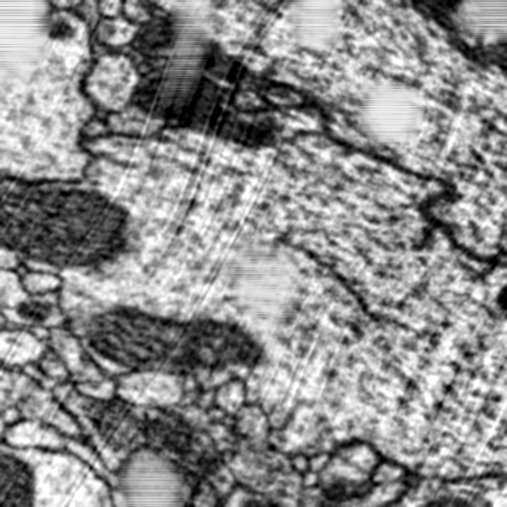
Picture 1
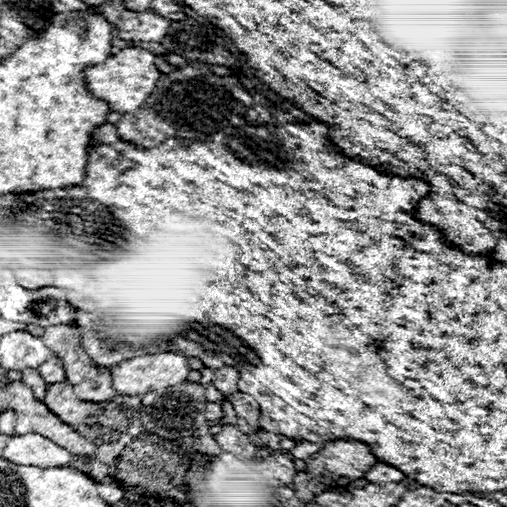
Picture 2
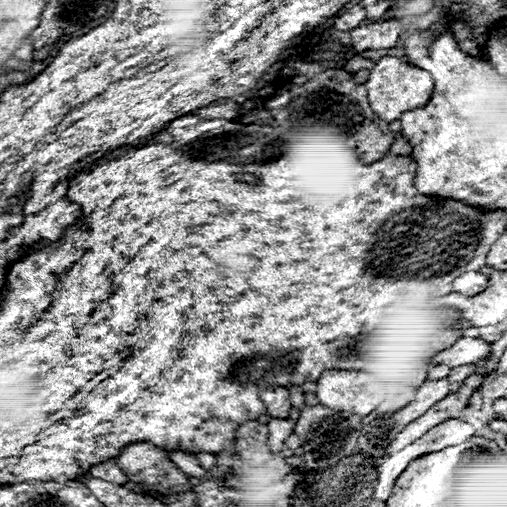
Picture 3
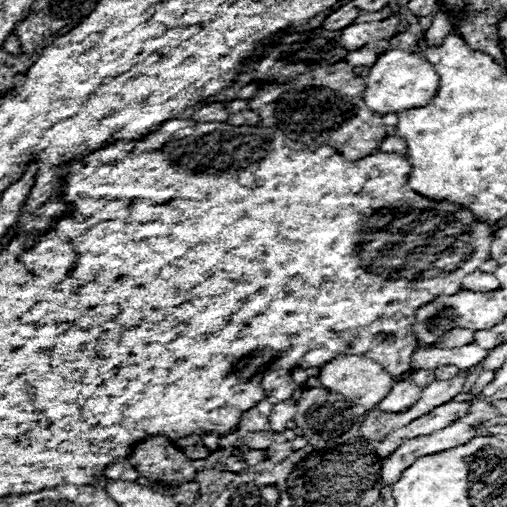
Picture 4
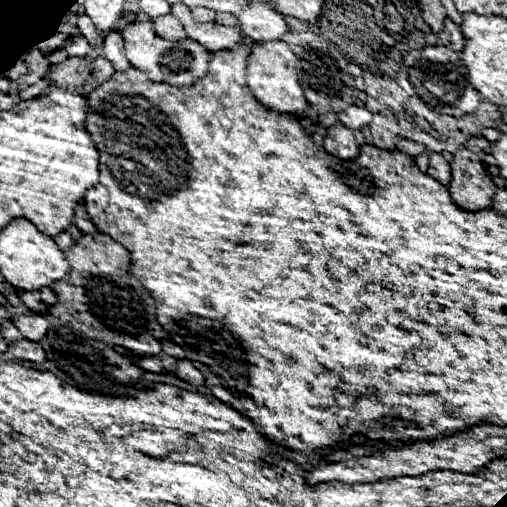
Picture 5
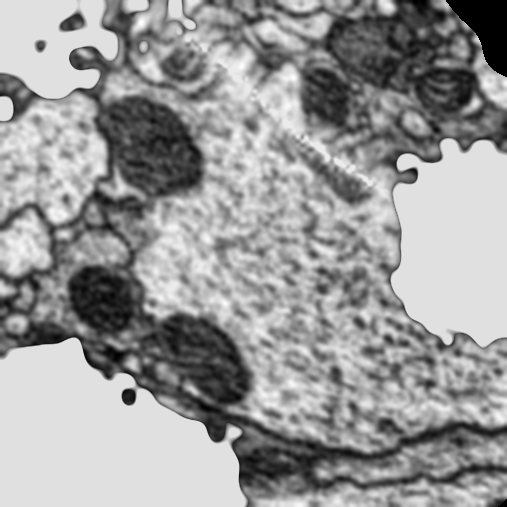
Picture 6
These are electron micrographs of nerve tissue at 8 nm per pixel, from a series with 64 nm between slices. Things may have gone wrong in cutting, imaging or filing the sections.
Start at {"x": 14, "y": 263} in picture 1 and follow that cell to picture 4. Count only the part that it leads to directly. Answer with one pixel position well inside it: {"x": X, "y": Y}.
{"x": 506, "y": 248}

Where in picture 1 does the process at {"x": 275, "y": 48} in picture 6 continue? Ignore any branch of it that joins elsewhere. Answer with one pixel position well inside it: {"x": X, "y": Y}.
{"x": 106, "y": 390}

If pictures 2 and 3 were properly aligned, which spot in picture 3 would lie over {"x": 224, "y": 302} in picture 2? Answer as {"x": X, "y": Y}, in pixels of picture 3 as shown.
{"x": 279, "y": 315}

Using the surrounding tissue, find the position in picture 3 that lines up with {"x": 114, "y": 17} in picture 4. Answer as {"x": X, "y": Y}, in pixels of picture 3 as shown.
{"x": 135, "y": 26}

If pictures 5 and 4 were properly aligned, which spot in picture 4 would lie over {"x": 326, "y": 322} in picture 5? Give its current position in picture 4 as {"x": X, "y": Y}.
{"x": 148, "y": 257}

